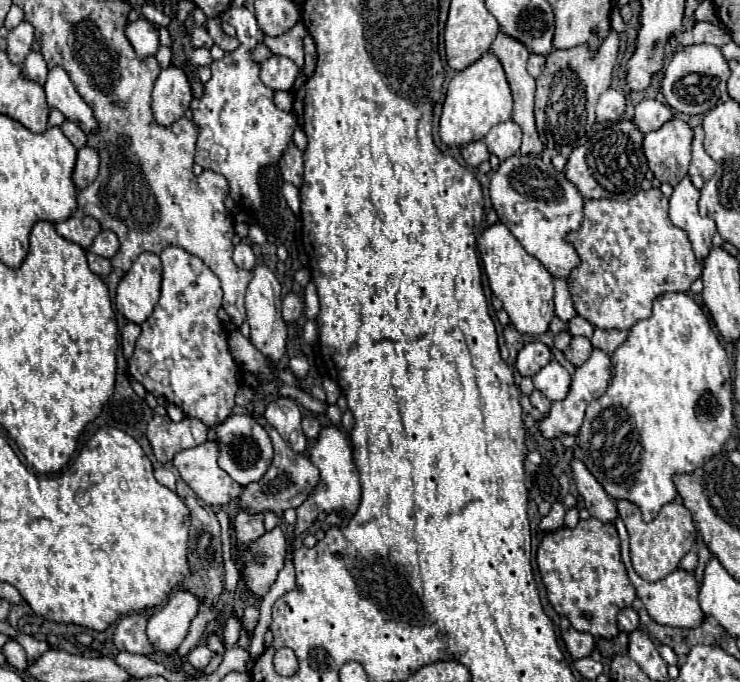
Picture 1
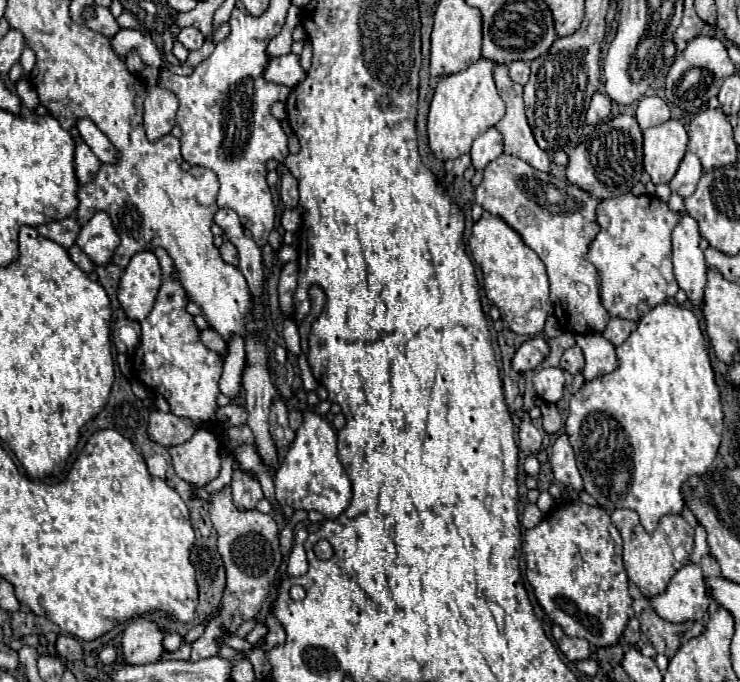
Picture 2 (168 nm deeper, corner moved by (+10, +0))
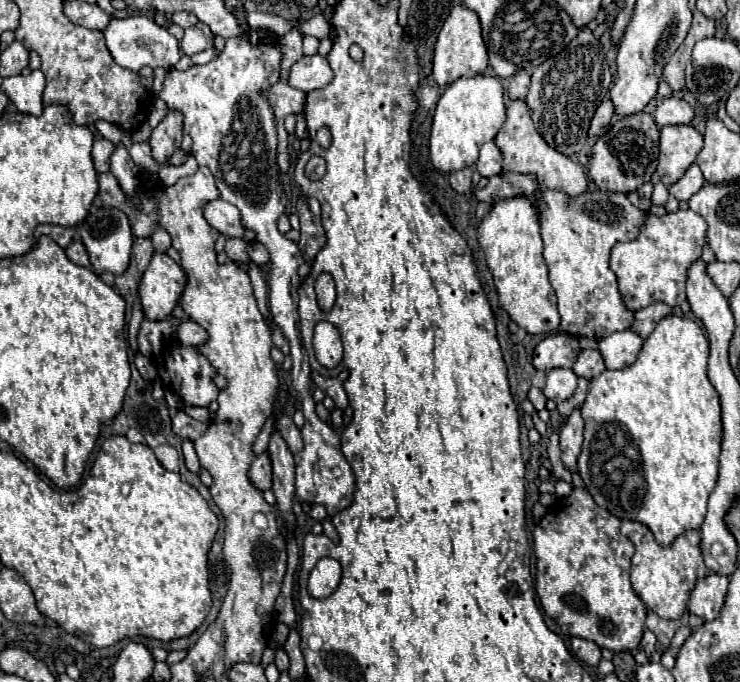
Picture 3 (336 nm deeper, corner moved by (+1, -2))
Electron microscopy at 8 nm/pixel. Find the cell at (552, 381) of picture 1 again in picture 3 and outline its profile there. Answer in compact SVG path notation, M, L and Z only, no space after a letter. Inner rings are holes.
M555 368L547 372L547 384L543 388L543 394L561 404L573 396L575 388L577 388L577 374L571 368Z

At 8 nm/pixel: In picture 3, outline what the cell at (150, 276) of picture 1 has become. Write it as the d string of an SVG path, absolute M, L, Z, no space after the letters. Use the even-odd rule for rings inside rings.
M153 254L149 268L143 272L139 296L149 320L167 318L187 286L183 268L167 254Z

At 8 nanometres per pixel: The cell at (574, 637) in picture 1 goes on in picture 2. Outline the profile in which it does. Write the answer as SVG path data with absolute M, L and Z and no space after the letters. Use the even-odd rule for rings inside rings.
M556 624L552 626L552 636L554 636L558 648L562 650L562 654L564 654L568 660L576 662L576 660L584 660L584 658L590 656L590 644L588 644L584 638L570 638L570 636L566 636L566 634L562 632L562 628L556 626Z

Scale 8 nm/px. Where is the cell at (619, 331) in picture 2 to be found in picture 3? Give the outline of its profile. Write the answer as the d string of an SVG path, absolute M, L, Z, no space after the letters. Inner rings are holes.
M661 302L651 304L649 308L641 308L635 312L635 322L633 322L631 330L641 334L643 338L647 338L653 332L653 328L657 326L657 322L669 314L671 314L671 308L667 304L661 304Z

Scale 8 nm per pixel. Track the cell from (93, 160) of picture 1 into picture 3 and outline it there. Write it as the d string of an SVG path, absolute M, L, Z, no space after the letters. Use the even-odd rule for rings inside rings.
M97 138L93 144L93 162L97 172L109 172L109 156L113 154L115 144L107 138Z

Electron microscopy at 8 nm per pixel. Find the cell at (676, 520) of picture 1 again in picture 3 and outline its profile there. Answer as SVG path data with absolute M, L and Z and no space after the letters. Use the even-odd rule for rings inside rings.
M625 520L621 524L621 534L627 536L633 546L635 554L631 558L631 584L633 590L639 594L639 598L645 602L649 610L653 610L657 616L667 620L677 620L687 612L689 594L695 588L695 582L707 574L707 566L703 562L701 554L701 536L699 530L687 530L681 534L671 548L663 548L655 542L651 530L639 522Z

